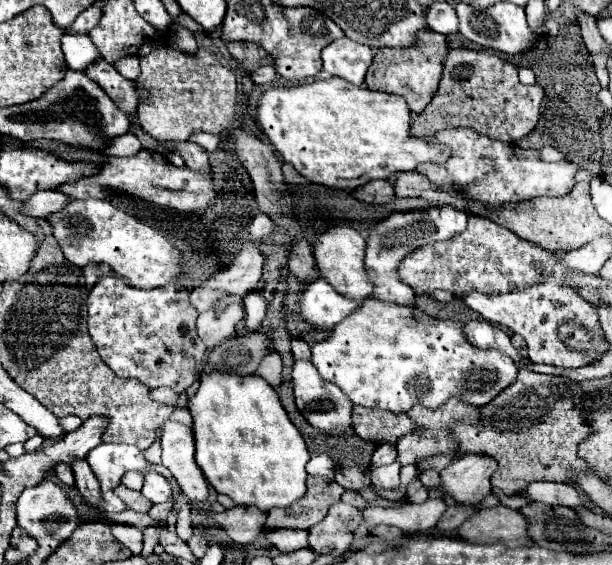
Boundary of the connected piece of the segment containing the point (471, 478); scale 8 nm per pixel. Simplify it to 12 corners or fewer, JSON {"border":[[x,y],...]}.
{"border":[[466,454],[440,472],[458,504],[480,504],[496,462]]}

